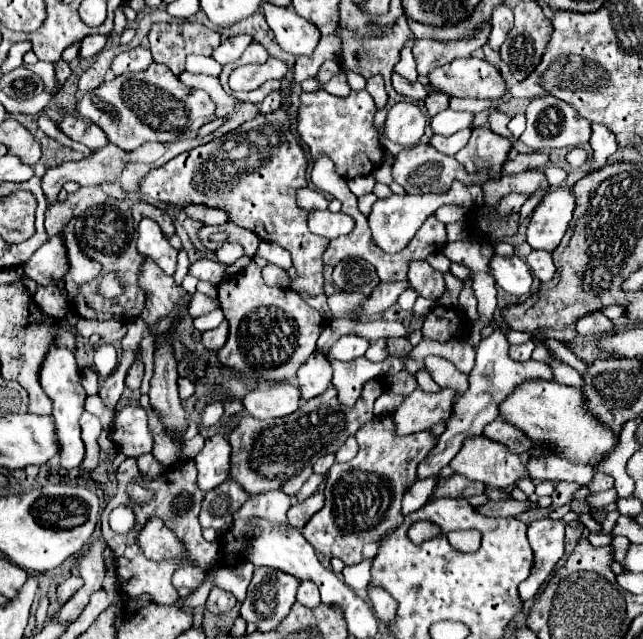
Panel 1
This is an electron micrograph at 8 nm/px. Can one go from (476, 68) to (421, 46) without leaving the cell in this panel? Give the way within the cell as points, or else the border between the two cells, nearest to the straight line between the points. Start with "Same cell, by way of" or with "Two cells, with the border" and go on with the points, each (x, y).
Two cells, with the border (428, 76), (434, 69), (436, 69), (436, 67), (441, 67), (442, 65), (449, 63), (450, 61), (455, 61), (457, 58), (473, 56)

